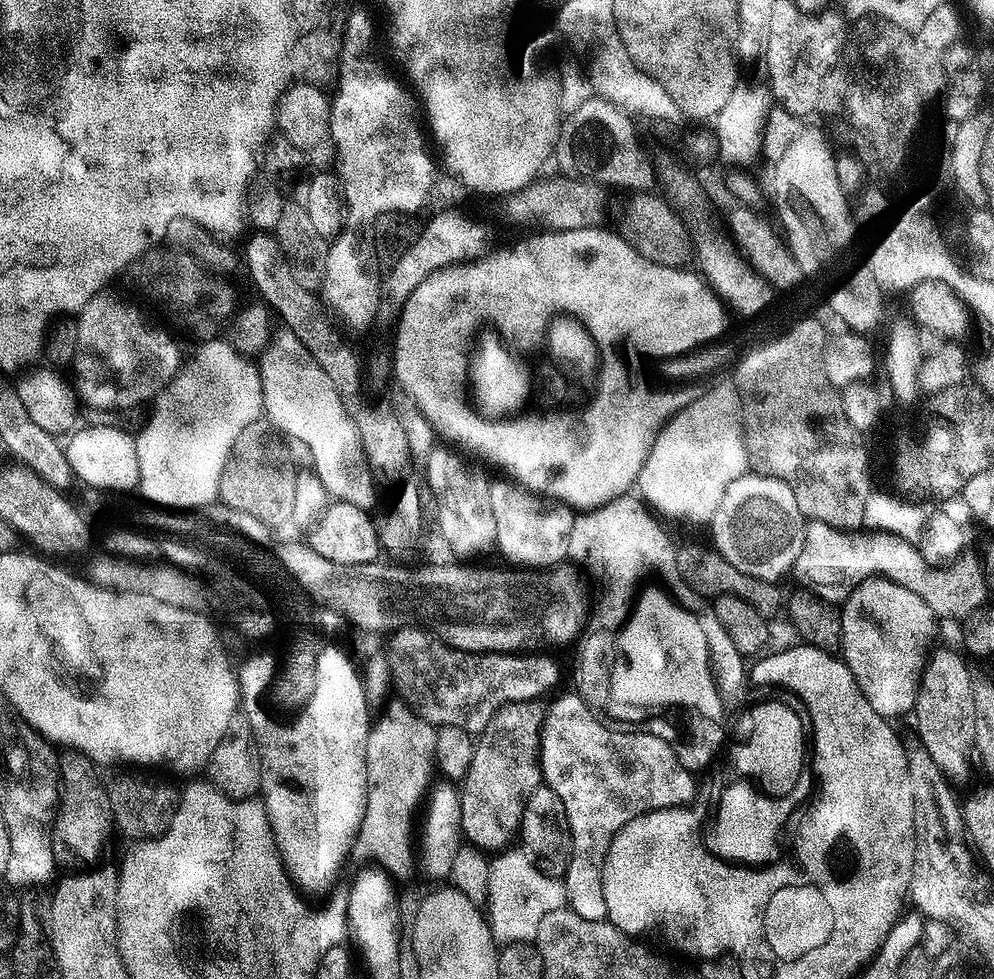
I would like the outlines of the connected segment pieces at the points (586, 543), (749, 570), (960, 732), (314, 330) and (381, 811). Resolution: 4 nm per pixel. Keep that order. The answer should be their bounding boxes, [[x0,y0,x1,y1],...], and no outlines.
[[568,496,678,600],[708,472,808,582],[914,647,978,786],[242,230,362,398],[352,700,436,878]]

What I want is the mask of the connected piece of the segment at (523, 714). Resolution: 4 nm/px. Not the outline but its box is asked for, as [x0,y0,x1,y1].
[460,702,545,854]

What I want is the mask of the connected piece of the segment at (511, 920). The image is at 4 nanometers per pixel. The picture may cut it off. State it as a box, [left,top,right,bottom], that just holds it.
[486,851,568,942]

